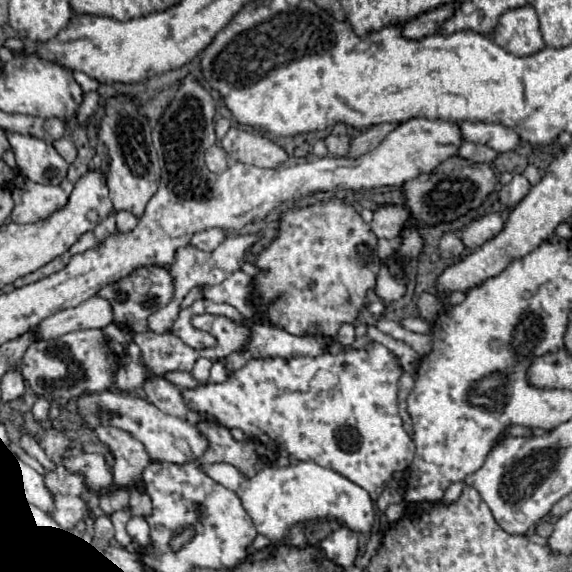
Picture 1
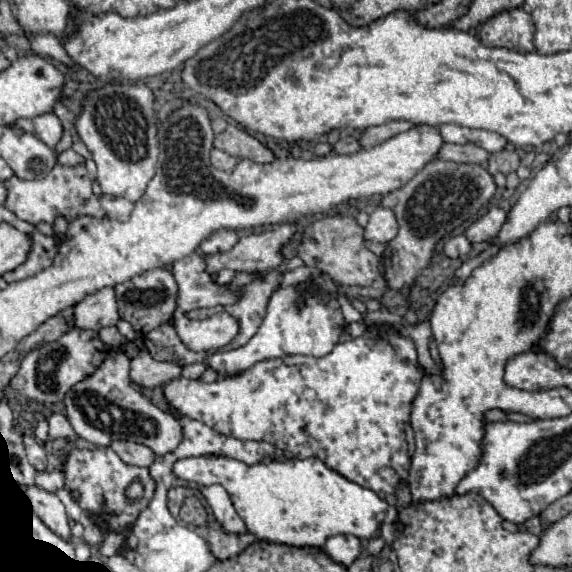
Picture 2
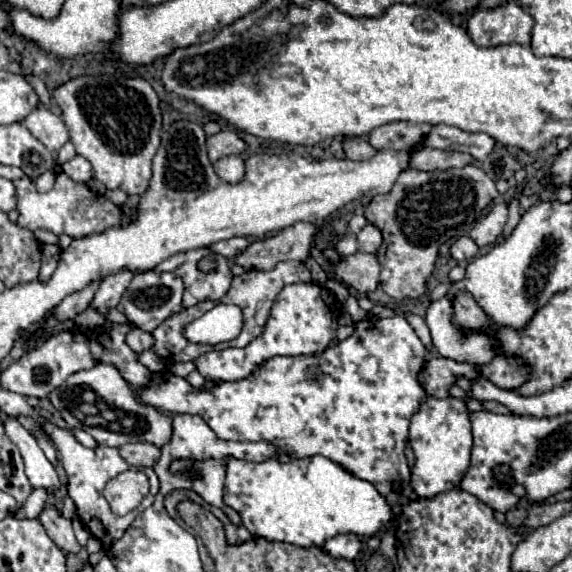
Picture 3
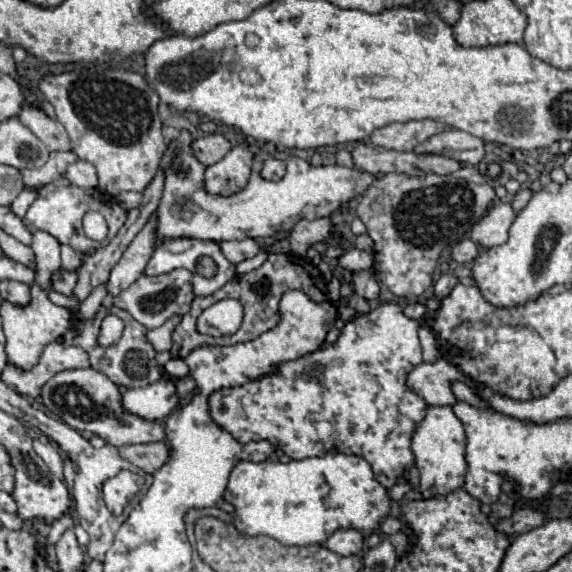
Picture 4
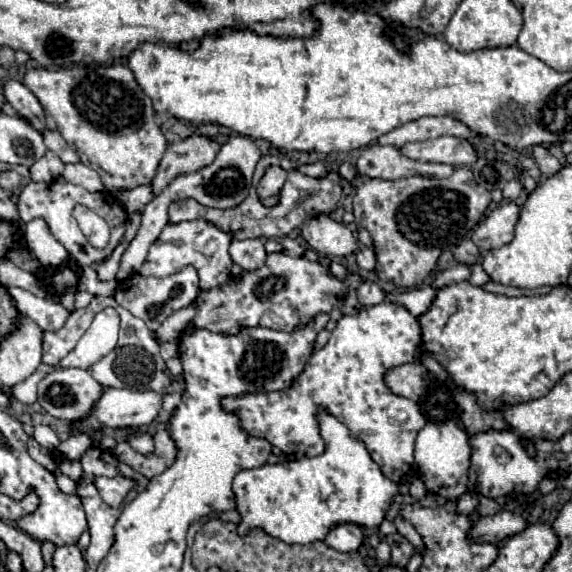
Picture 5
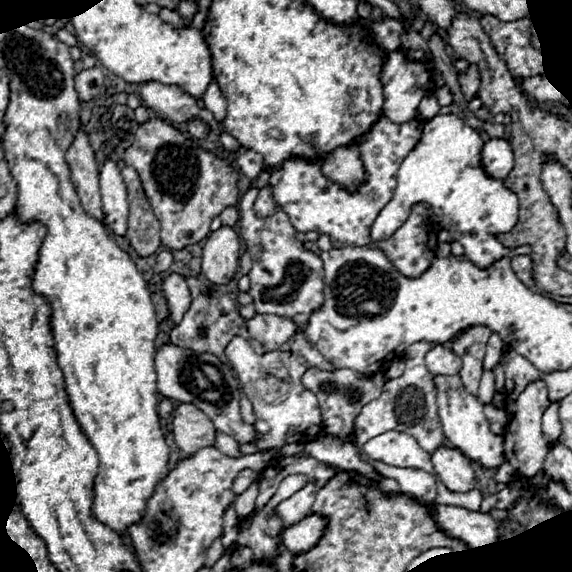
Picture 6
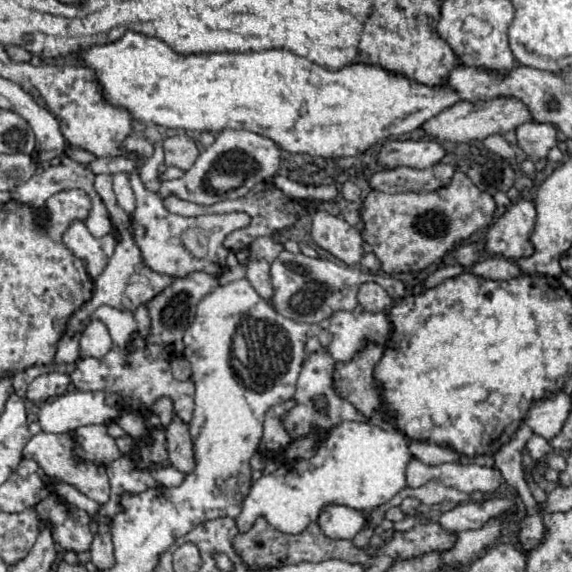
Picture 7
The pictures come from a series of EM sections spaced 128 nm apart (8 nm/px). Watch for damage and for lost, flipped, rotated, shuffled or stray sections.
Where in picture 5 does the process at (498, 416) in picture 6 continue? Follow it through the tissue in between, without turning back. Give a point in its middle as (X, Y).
(73, 449)

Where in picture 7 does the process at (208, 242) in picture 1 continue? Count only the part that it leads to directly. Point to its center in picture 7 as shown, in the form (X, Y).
(258, 271)

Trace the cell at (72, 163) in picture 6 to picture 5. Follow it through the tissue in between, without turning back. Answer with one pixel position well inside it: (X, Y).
(424, 129)

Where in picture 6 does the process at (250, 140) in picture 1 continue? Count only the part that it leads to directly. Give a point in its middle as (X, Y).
(192, 429)

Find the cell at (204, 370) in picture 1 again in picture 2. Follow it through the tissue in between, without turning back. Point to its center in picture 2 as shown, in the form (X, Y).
(195, 371)

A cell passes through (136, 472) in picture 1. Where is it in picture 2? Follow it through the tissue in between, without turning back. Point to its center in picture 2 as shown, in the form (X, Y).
(134, 455)

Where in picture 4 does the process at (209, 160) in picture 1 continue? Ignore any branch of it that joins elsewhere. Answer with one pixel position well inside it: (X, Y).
(229, 177)

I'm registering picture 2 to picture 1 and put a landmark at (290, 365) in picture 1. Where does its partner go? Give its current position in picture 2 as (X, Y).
(294, 363)

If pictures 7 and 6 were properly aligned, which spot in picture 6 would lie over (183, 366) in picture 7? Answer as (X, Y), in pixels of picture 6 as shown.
(396, 360)

